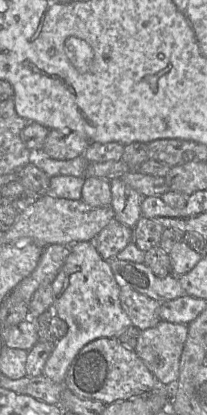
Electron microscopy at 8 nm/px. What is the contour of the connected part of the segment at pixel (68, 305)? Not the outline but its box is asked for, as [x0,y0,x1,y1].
[42,242,133,384]

